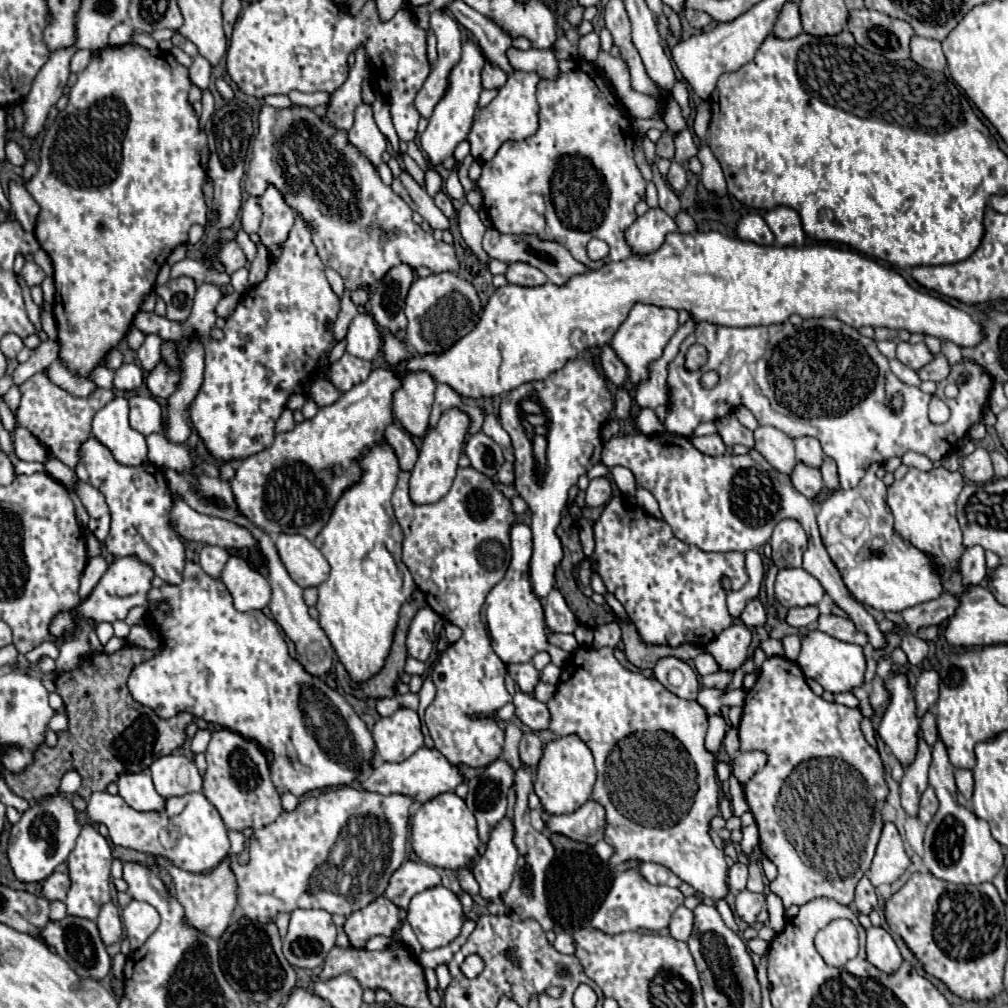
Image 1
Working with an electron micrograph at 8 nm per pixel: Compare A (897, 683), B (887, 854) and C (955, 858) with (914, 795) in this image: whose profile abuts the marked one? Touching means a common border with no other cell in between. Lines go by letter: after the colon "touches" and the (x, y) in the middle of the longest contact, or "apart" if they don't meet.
A: touches (916, 752)
B: apart
C: touches (929, 765)

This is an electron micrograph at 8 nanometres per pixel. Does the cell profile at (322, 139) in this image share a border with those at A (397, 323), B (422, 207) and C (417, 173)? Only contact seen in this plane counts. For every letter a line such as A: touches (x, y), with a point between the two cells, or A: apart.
A: touches (390, 269)
B: touches (402, 199)
C: apart

